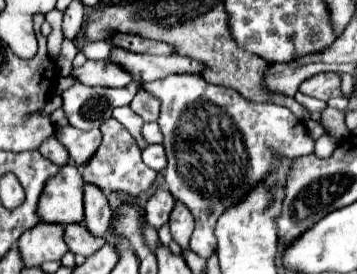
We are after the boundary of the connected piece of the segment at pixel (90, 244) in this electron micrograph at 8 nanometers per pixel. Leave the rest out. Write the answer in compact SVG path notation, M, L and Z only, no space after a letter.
M74 223L72 227L64 227L64 241L68 243L68 249L72 253L78 253L84 257L90 257L106 243L106 239L92 237L80 223Z

